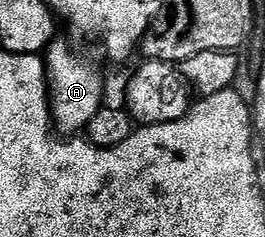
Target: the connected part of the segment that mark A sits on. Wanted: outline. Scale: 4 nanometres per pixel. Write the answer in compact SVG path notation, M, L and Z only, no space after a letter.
M61 40L52 41L43 54L45 83L49 90L49 115L58 134L77 135L87 127L87 123L91 123L95 111L101 109L106 100L105 85L101 82L100 71Z

